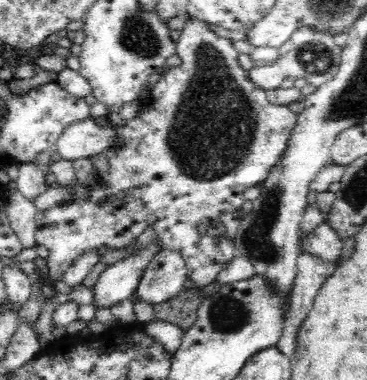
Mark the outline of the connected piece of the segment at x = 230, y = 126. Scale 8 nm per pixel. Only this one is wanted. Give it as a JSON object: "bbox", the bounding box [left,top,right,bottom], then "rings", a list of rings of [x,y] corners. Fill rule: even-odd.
{"bbox":[35,16,298,300],"rings":[[[190,16],[190,19],[185,20],[181,35],[176,41],[176,52],[182,60],[181,64],[169,68],[160,80],[151,87],[150,98],[144,102],[145,108],[139,112],[137,117],[134,117],[132,120],[127,120],[125,126],[118,127],[112,124],[108,116],[90,116],[100,126],[111,126],[114,130],[117,130],[118,140],[120,142],[104,152],[94,154],[90,159],[96,169],[97,184],[82,186],[75,182],[71,186],[66,186],[69,197],[63,204],[59,204],[55,208],[49,208],[49,210],[38,211],[35,215],[37,246],[45,246],[49,251],[49,255],[46,258],[47,274],[42,275],[42,289],[44,290],[43,294],[46,300],[51,300],[55,296],[55,280],[61,280],[63,278],[63,274],[65,274],[65,271],[73,264],[76,258],[79,258],[85,252],[89,252],[89,250],[95,252],[102,246],[106,246],[107,251],[124,249],[126,246],[136,242],[139,235],[146,229],[146,226],[152,226],[155,229],[155,234],[160,241],[162,249],[167,248],[183,255],[185,264],[187,265],[187,278],[193,280],[197,287],[205,288],[211,282],[217,281],[217,276],[223,270],[223,266],[236,255],[236,235],[243,217],[246,215],[241,209],[241,205],[246,201],[245,197],[243,197],[243,191],[246,188],[251,188],[251,186],[259,186],[263,180],[266,180],[269,172],[273,170],[273,166],[279,162],[281,156],[283,156],[282,154],[287,152],[287,142],[291,138],[291,130],[295,128],[298,116],[289,110],[289,106],[276,106],[275,104],[269,103],[266,92],[263,89],[259,89],[258,86],[253,85],[249,81],[249,77],[247,77],[249,71],[239,65],[240,53],[233,47],[231,39],[218,36],[207,27],[206,23],[206,21],[193,18],[192,16]],[[217,222],[220,222],[225,227],[225,234],[219,237],[210,236],[207,227],[217,224]]]}

